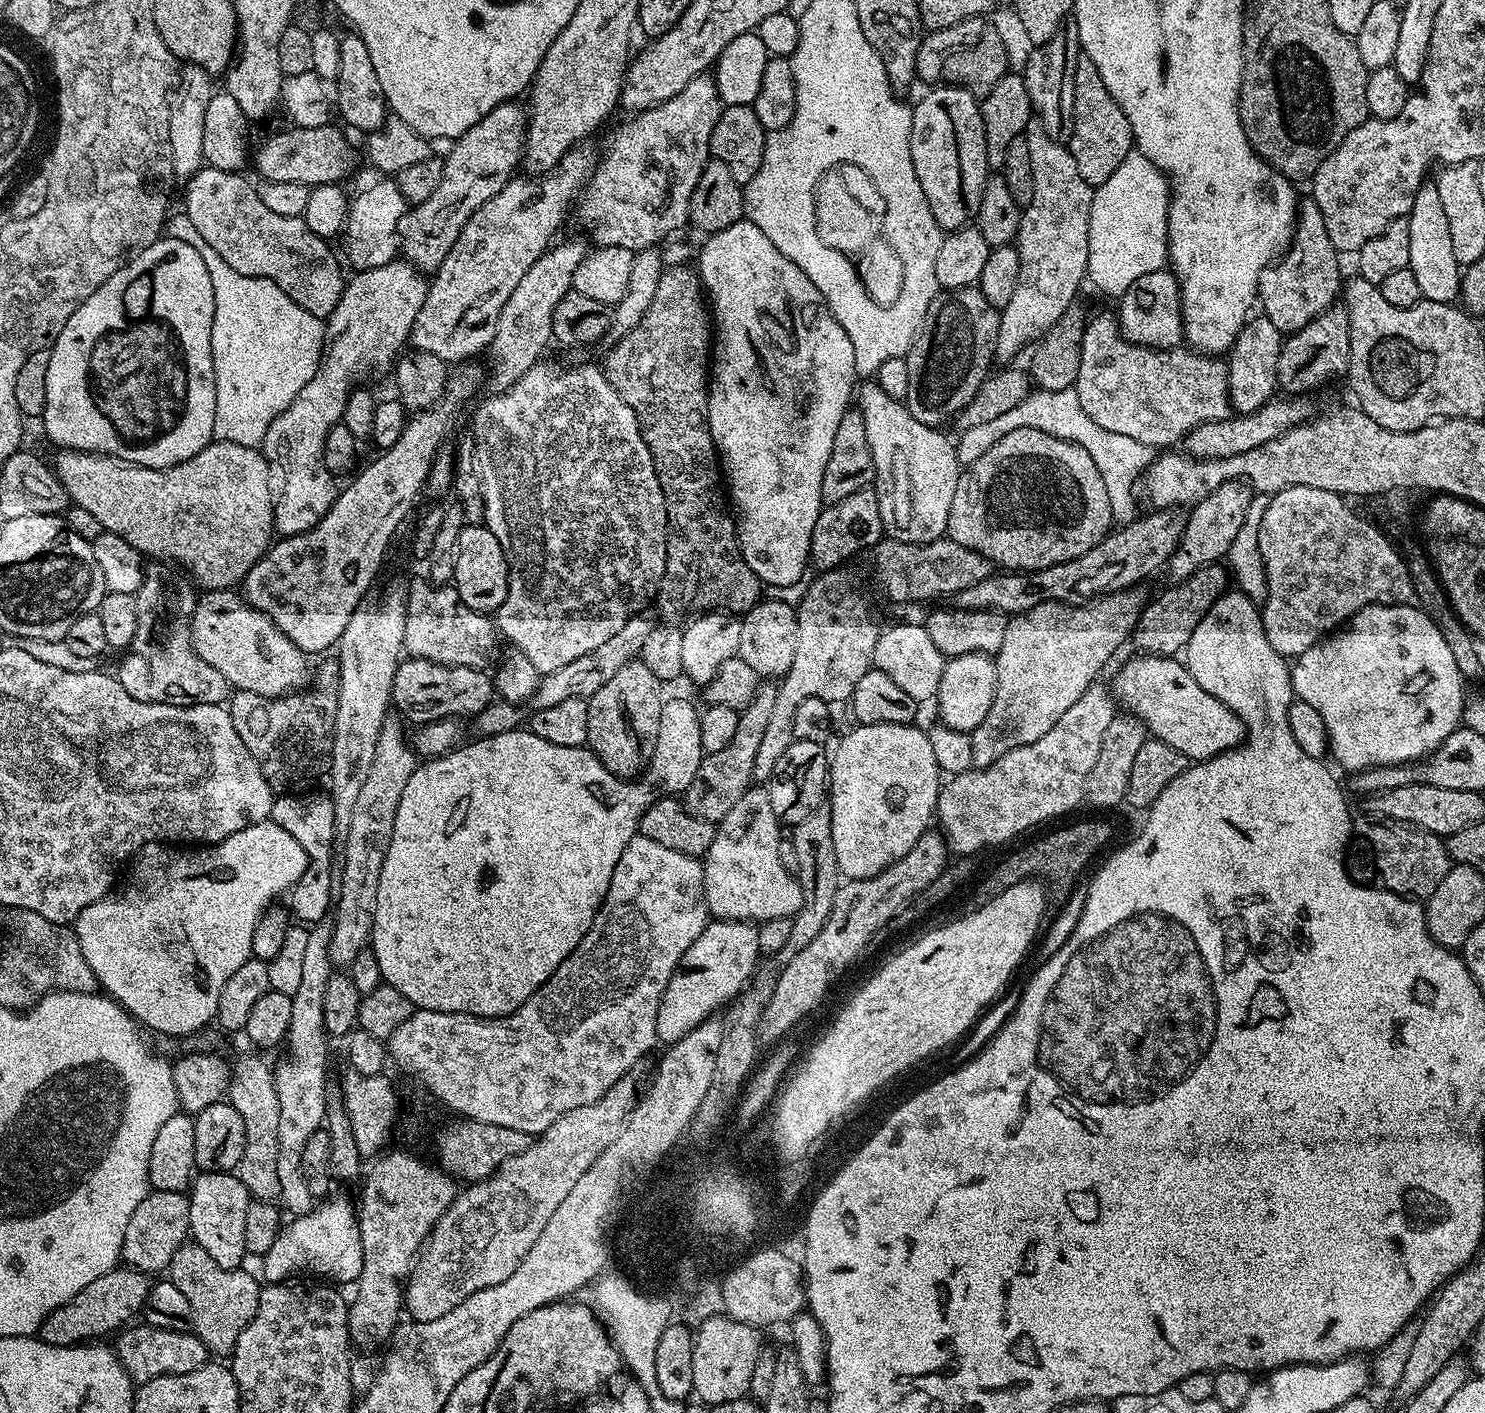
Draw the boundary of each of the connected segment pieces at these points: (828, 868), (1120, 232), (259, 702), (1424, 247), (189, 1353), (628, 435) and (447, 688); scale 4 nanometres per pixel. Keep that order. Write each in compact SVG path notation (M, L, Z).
M826 802L820 804L809 817L802 818L802 821L793 825L790 832L790 839L795 848L796 877L802 886L803 904L791 917L790 935L786 945L776 955L778 964L782 966L788 964L795 954L800 954L825 926L834 902L834 894L842 883L842 873L837 865L830 827L830 810Z
M1134 150L1130 154L1126 154L1126 158L1122 158L1118 170L1114 170L1114 174L1110 174L1110 178L1106 178L1106 182L1095 185L1092 193L1092 205L1090 206L1090 242L1088 243L1088 274L1087 279L1092 280L1092 284L1100 292L1105 292L1108 296L1119 298L1126 294L1126 290L1130 286L1134 286L1134 282L1138 282L1138 278L1142 278L1142 274L1154 274L1161 271L1168 264L1168 202L1170 199L1170 185L1168 177L1158 170L1158 166L1154 166L1154 162L1150 162L1150 158L1146 158L1138 150Z
M329 658L320 669L315 669L310 686L295 694L287 696L259 696L249 692L231 693L226 707L234 722L234 730L238 730L238 738L246 742L246 750L254 754L260 764L266 782L276 794L304 794L316 779L323 777L328 771L332 758L332 739L334 738L334 722L338 710L338 686L340 685L340 665Z
M1426 182L1420 187L1407 217L1410 226L1410 262L1407 268L1414 270L1423 299L1453 303L1460 294L1462 268L1456 263L1454 250L1450 246L1450 226L1442 211L1442 198L1438 195L1435 182Z
M143 1322L137 1324L137 1328L125 1327L115 1337L117 1340L116 1344L114 1343L116 1357L119 1358L120 1365L126 1370L128 1379L132 1381L133 1385L145 1384L159 1376L186 1374L190 1370L198 1370L204 1364L209 1363L208 1347L196 1337L195 1332L162 1330Z
M538 362L514 386L510 386L505 392L497 392L489 395L489 400L480 404L480 409L472 416L472 428L470 435L476 443L476 461L478 462L478 474L482 478L482 509L483 523L498 538L502 546L502 554L506 554L508 563L508 593L506 602L494 614L495 623L501 637L509 640L511 647L530 658L534 669L539 674L547 674L554 670L562 670L562 666L569 665L576 658L582 658L584 654L590 654L590 650L598 650L602 642L606 642L626 622L630 622L632 616L641 611L644 603L655 597L663 571L666 570L667 556L667 506L666 498L662 494L662 486L658 482L658 474L654 470L654 458L650 458L650 450L640 433L640 423L622 402L618 390L610 386L610 382L604 377L603 371L592 364L580 364L577 368L568 368L565 372L556 372L552 364Z
M421 657L401 659L392 683L392 704L409 725L419 726L435 720L474 718L485 706L493 703L494 680L487 671L470 666L440 665Z

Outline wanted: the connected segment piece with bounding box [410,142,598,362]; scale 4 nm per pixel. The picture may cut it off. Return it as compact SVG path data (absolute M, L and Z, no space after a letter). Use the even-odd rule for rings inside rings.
M581 142L571 148L553 171L528 178L532 180L509 180L506 187L498 190L494 198L490 198L490 202L474 210L462 234L458 234L458 242L454 242L450 254L446 254L442 266L437 268L431 277L428 297L426 302L422 302L422 310L418 310L418 318L414 318L412 327L410 344L415 351L429 352L446 362L468 362L487 349L494 338L498 314L502 314L502 306L506 306L506 298L514 294L514 286L522 282L522 274L526 274L526 270L530 270L536 259L543 252L547 252L557 239L556 231L563 226L568 212L570 216L584 185L592 177L598 152L590 145L591 143Z

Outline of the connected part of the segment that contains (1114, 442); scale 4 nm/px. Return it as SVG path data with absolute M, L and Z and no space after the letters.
M1075 387L1066 390L1048 390L1042 392L1033 390L1014 410L1006 410L1006 414L1001 414L998 418L990 422L982 422L979 426L970 426L970 430L960 432L955 441L956 456L961 462L971 462L982 458L994 442L999 442L1001 438L1006 438L1014 430L1023 428L1033 428L1042 430L1046 434L1054 434L1054 438L1062 438L1082 446L1090 458L1094 458L1094 466L1102 474L1102 482L1106 482L1106 494L1110 494L1110 510L1113 521L1117 525L1129 524L1136 519L1138 509L1136 509L1136 496L1132 491L1137 491L1138 481L1143 477L1147 467L1154 459L1154 450L1142 442L1137 442L1134 438L1126 438L1126 434L1114 434L1110 430L1102 430L1086 410L1082 410L1082 402L1078 402L1078 394Z

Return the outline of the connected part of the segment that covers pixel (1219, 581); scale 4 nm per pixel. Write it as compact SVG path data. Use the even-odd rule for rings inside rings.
M1223 563L1207 564L1202 570L1190 574L1184 580L1173 583L1173 588L1168 588L1157 600L1149 599L1140 612L1136 628L1133 629L1130 639L1131 646L1136 647L1135 651L1140 654L1150 656L1171 656L1183 653L1184 647L1190 642L1190 634L1194 634L1194 626L1202 622L1206 610L1214 606L1214 602L1219 596L1223 596L1230 584L1230 576Z

